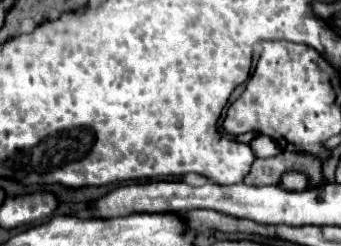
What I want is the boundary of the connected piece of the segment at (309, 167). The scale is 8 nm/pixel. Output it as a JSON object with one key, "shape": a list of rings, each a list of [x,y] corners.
{"shape":[[[282,151],[276,157],[270,159],[256,159],[252,163],[250,173],[244,177],[246,185],[276,185],[280,181],[280,175],[286,171],[304,171],[310,175],[310,185],[324,185],[320,161],[302,153],[290,153]]]}

